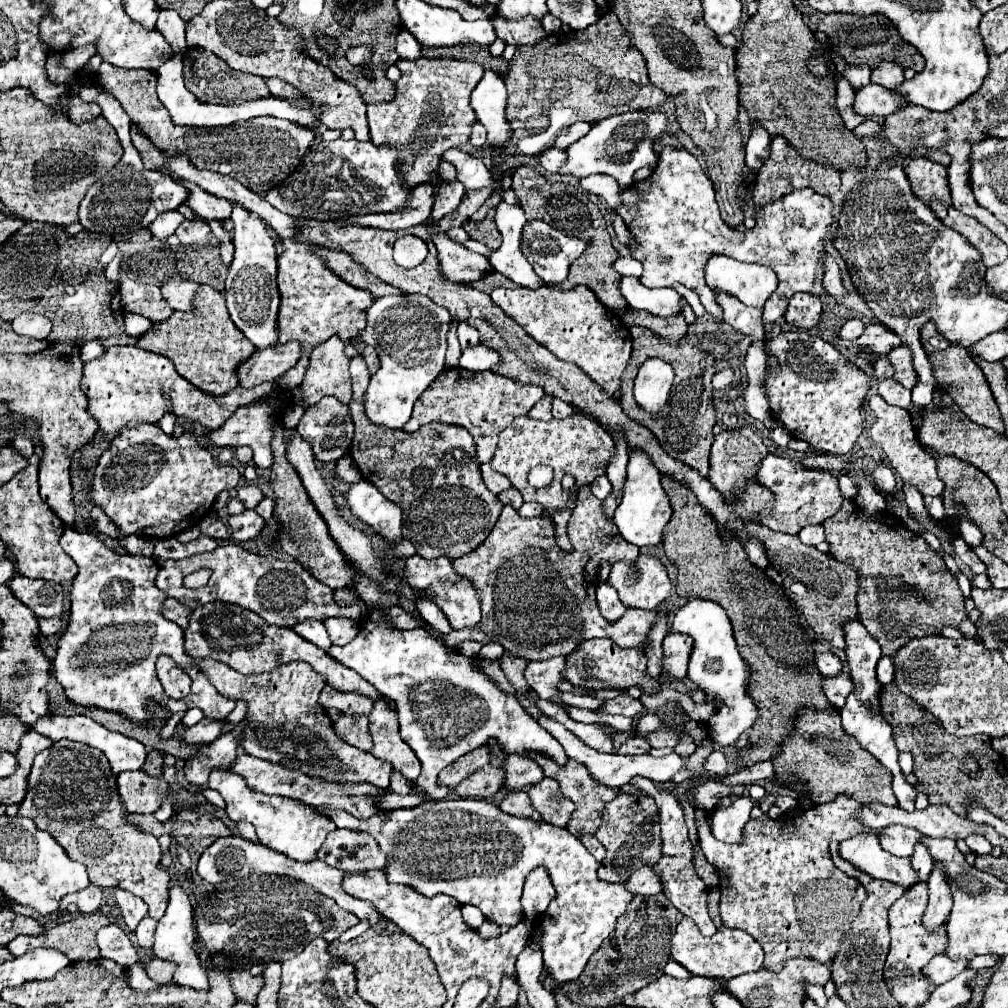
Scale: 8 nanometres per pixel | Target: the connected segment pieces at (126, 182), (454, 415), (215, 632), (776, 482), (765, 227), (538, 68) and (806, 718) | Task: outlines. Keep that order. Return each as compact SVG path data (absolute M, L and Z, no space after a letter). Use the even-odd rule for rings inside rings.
M84 84L78 90L78 98L86 100L86 102L96 102L102 108L102 116L116 130L116 134L124 146L122 160L104 178L96 180L96 184L88 190L88 194L80 202L80 224L86 230L112 236L112 234L132 232L138 228L148 228L156 220L158 214L176 210L180 204L184 204L188 200L190 192L180 182L176 182L174 178L170 178L166 174L144 168L144 164L138 156L138 150L132 146L132 140L130 140L130 118L120 108L120 102L114 96L110 96L110 92L106 92L100 84Z
M448 368L416 400L412 418L404 426L404 430L416 432L420 426L424 426L428 422L446 422L446 424L464 426L474 436L478 460L490 462L496 452L498 434L502 430L506 430L516 416L528 414L530 408L542 396L544 396L544 390L540 386L518 384L518 380L506 378L502 374L494 374L490 370L488 372L470 372L464 368Z
M210 602L206 606L200 606L192 612L188 628L186 628L186 648L192 656L196 658L212 658L218 662L228 664L230 668L238 670L240 674L260 674L260 672L270 672L282 664L290 662L308 662L316 672L324 676L324 680L342 690L354 690L360 694L370 696L376 700L380 694L372 684L362 680L354 670L346 668L344 664L338 664L332 656L326 656L322 648L316 644L310 644L308 640L302 640L292 628L278 628L266 624L260 616L256 616L250 610L244 610L236 604L222 604L222 602ZM220 620L220 622L214 622Z
M768 454L762 462L762 468L758 470L758 482L768 486L776 494L776 506L774 512L770 512L760 522L768 526L774 532L784 534L798 534L808 524L822 524L830 516L838 512L844 498L838 488L838 478L824 470L806 470L786 458Z
M674 146L662 148L658 166L652 172L652 176L642 180L642 182L632 184L624 192L618 190L618 182L612 176L602 176L602 174L582 178L580 186L584 190L588 190L590 194L596 194L596 196L604 198L608 202L608 206L622 216L628 230L636 236L640 246L632 250L632 256L642 262L644 274L642 274L640 282L644 286L648 286L648 288L672 286L674 282L680 282L680 284L684 284L686 288L694 290L700 296L700 302L706 306L708 312L714 312L716 316L720 316L720 308L716 306L712 290L704 282L704 274L702 274L702 268L704 268L702 262L706 260L706 256L712 254L712 252L720 252L720 254L734 256L740 262L756 262L756 264L770 266L778 274L780 284L778 284L776 291L763 307L764 331L767 340L769 339L768 335L772 332L772 324L776 324L776 320L786 314L786 304L792 298L792 294L810 292L810 294L816 294L818 297L826 294L823 287L824 268L822 268L822 256L826 256L824 246L826 246L830 226L834 222L832 220L832 206L834 204L832 204L830 196L822 196L822 194L814 192L812 188L794 190L794 192L782 196L782 200L776 200L774 204L764 206L764 208L754 206L754 210L756 210L756 228L746 230L746 232L736 232L736 230L728 230L728 224L720 216L720 208L718 208L718 202L716 202L716 192L714 192L712 180L706 176L706 172L702 170L696 156L692 156L686 148L674 148Z
M606 10L598 22L582 32L556 32L550 34L536 46L518 46L514 58L510 60L510 70L504 78L508 88L508 112L506 118L514 130L510 140L504 146L493 146L494 162L500 164L501 157L507 155L538 155L546 148L554 148L558 132L578 120L596 124L614 114L632 112L632 110L652 110L666 102L666 92L650 84L648 68L644 56L632 44L626 28L622 28L618 16Z
M814 708L798 710L796 730L782 744L782 752L772 758L774 772L782 778L794 774L808 782L808 792L814 804L836 800L844 794L862 804L880 802L886 806L896 806L896 796L892 792L892 774L860 744L844 732L840 724L838 710L818 712Z

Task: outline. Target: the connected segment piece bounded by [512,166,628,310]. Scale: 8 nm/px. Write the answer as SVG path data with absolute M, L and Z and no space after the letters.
M520 166L512 172L512 190L516 192L516 198L522 204L528 220L532 220L532 218L544 220L552 228L556 228L560 232L566 232L568 236L576 236L576 238L588 242L588 248L584 250L584 254L578 260L572 262L570 272L566 276L566 284L558 284L556 288L566 288L568 290L568 288L574 288L574 286L582 284L582 286L590 288L606 308L610 308L610 310L628 308L624 296L618 292L618 280L622 276L612 268L612 264L618 258L618 252L612 246L610 234L606 230L604 216L598 210L598 206L584 192L574 188L572 184L548 180L546 176L538 174L530 166Z

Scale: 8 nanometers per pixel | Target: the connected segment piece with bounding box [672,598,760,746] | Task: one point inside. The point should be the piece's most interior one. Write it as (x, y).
(722, 674)

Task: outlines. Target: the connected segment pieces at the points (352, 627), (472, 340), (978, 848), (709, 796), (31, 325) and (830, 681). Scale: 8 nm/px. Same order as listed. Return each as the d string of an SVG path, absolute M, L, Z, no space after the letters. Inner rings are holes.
M326 618L324 626L330 634L332 644L336 646L348 644L358 634L358 624L356 620L350 620L350 618Z
M458 322L458 340L460 340L462 348L476 344L478 342L478 330L474 326L470 326L468 322Z
M970 834L966 838L966 846L974 852L974 854L990 854L992 852L992 844L984 838L984 836L978 836L978 834Z
M708 780L708 782L702 782L700 786L692 788L692 798L694 798L694 808L698 810L712 810L716 806L716 802L722 798L722 796L740 796L744 792L744 786L726 786L718 780Z
M24 312L18 318L12 320L12 328L14 332L18 332L20 336L30 336L30 338L46 338L52 324L46 316L42 314L34 314L34 312Z
M840 674L840 676L834 676L834 678L826 678L822 682L822 690L824 690L824 694L826 694L826 698L830 700L832 706L842 708L842 704L846 702L846 696L854 688L852 688L852 680L846 674Z

